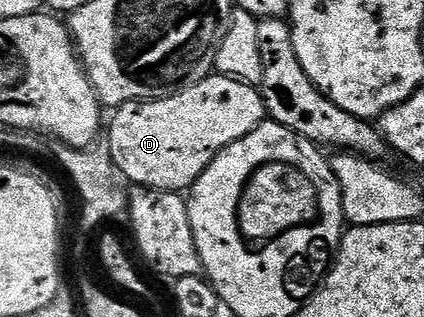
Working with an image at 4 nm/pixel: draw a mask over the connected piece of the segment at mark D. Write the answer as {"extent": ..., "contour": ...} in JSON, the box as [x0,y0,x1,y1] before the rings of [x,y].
{"extent":[106,74,266,193],"contour":[[[219,74],[210,75],[202,82],[161,100],[126,102],[111,115],[112,125],[106,128],[106,151],[112,158],[115,171],[119,175],[121,172],[126,179],[133,180],[133,185],[141,188],[179,193],[191,189],[222,149],[238,142],[238,138],[246,138],[246,134],[250,134],[266,119],[264,99],[260,97],[259,87]]]}

